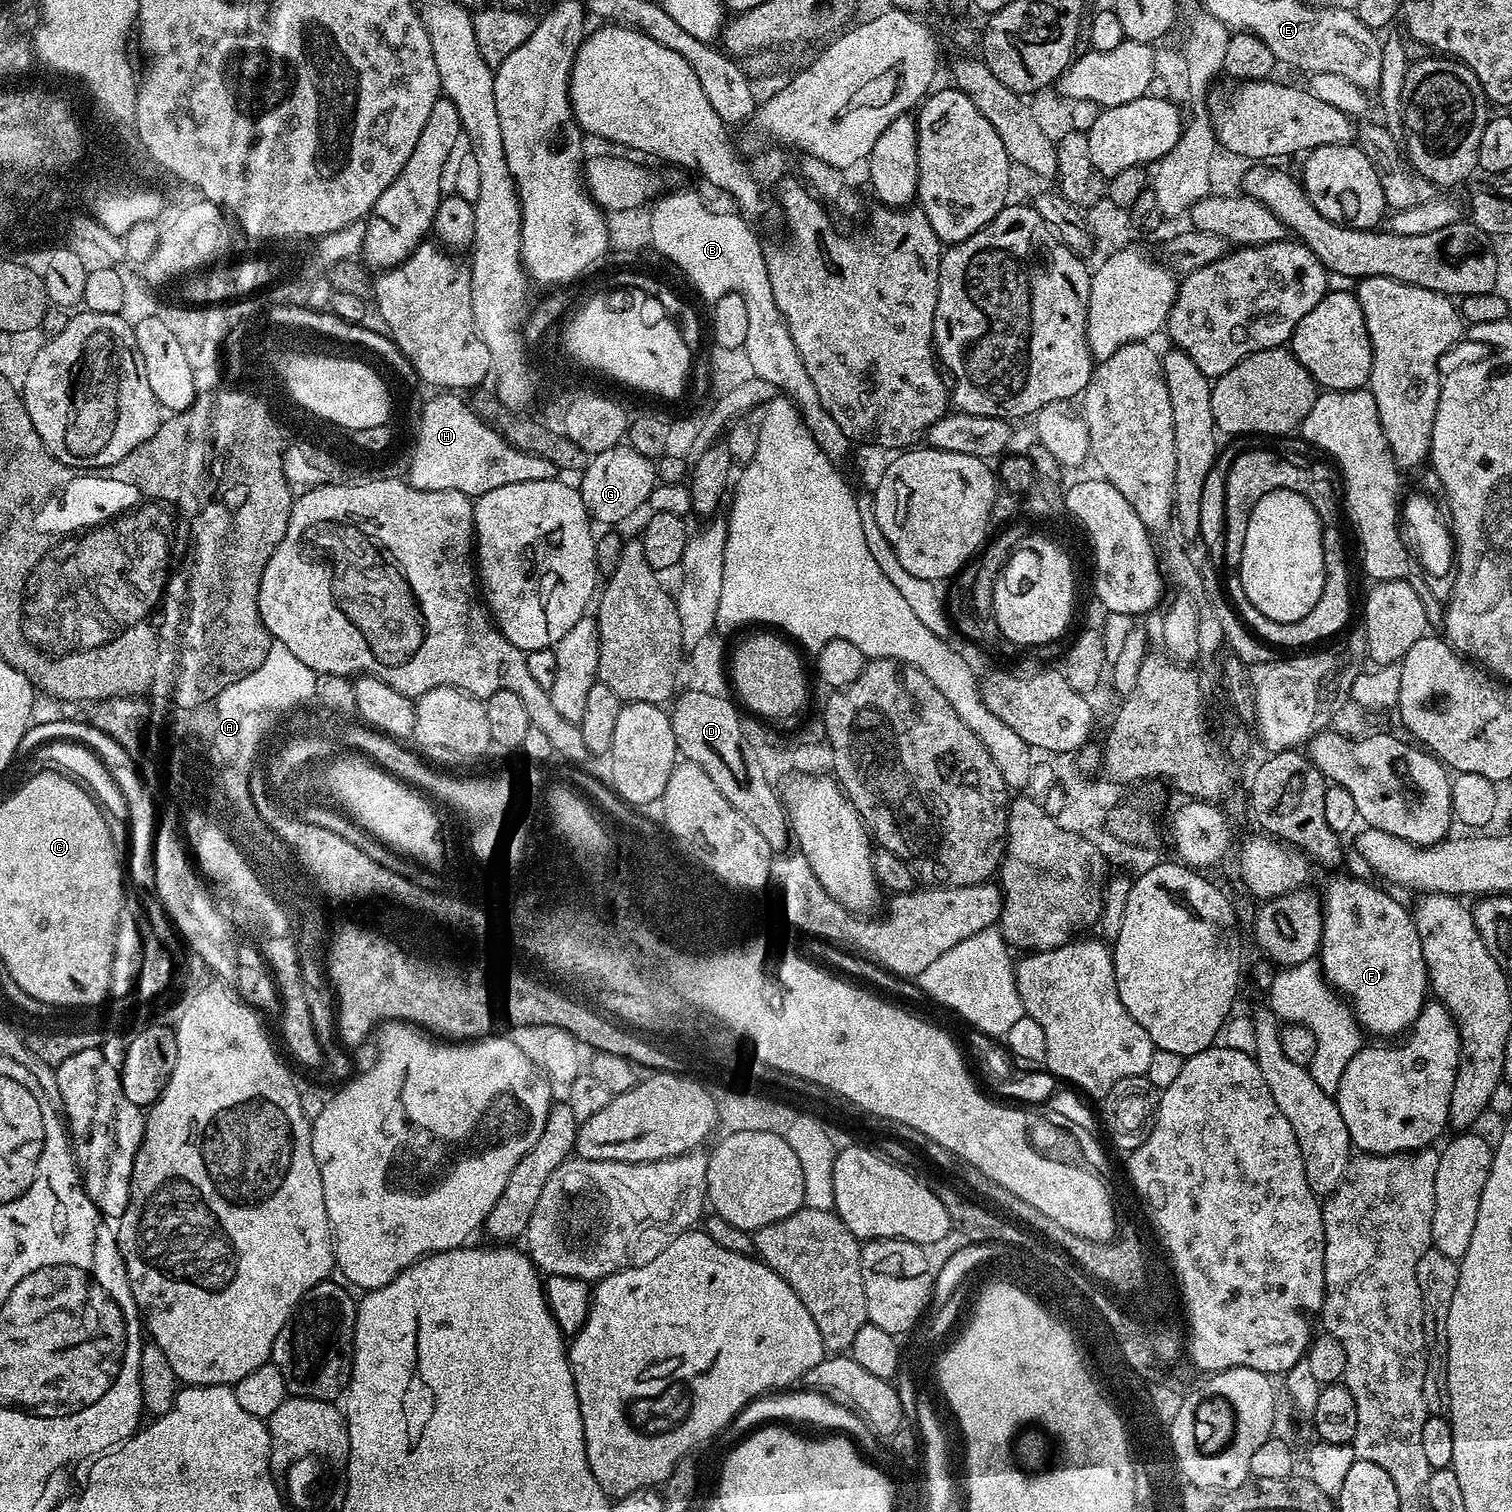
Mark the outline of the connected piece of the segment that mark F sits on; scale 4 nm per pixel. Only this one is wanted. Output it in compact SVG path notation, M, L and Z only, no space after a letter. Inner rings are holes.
M1342 874L1333 875L1336 877L1322 891L1324 925L1318 963L1324 969L1324 977L1346 998L1356 1023L1365 1033L1373 1032L1376 1036L1407 1033L1424 1009L1430 992L1426 962L1422 958L1422 942L1418 938L1413 913L1409 909L1407 912L1390 893L1375 888L1370 881L1338 875Z

